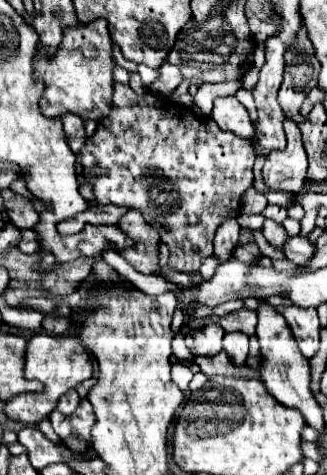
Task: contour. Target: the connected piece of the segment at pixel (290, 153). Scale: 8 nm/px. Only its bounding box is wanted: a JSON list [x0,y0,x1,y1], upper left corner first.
[262,119,308,193]

